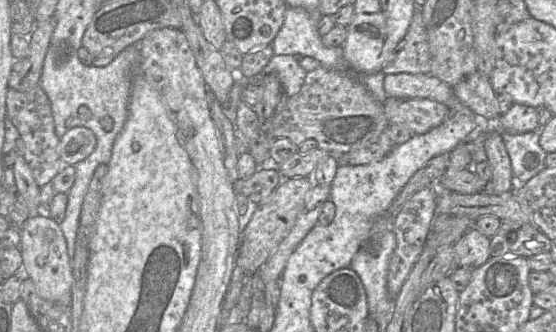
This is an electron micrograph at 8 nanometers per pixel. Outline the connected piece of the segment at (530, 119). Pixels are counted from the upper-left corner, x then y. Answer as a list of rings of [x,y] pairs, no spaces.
[[[514,103],[510,110],[500,116],[493,126],[493,130],[501,134],[523,134],[539,130],[538,110],[534,107]]]

